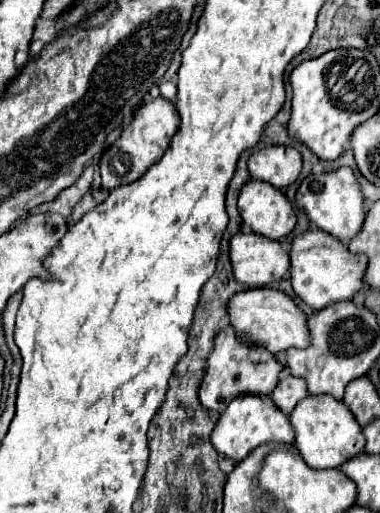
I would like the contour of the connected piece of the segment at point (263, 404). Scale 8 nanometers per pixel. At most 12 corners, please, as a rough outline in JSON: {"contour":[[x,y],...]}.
{"contour":[[269,396],[233,398],[211,442],[241,462],[295,430]]}

